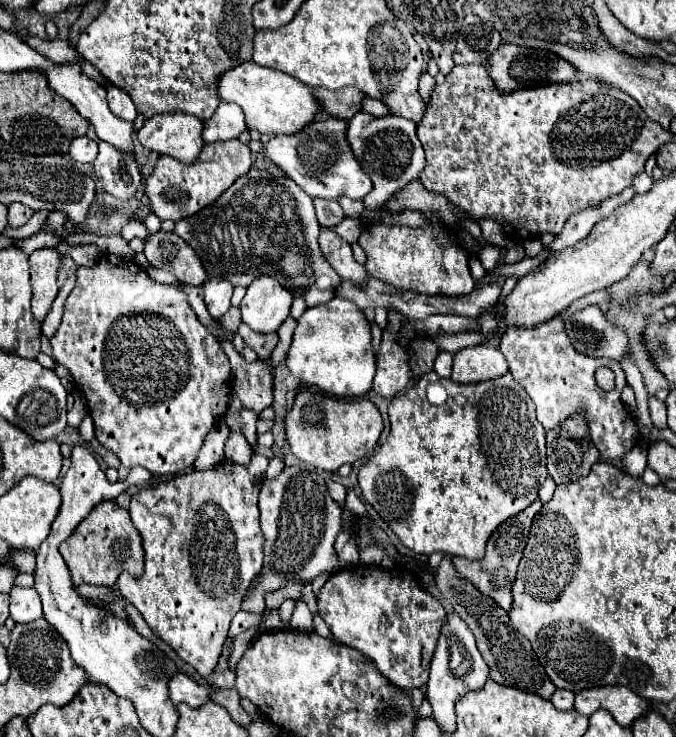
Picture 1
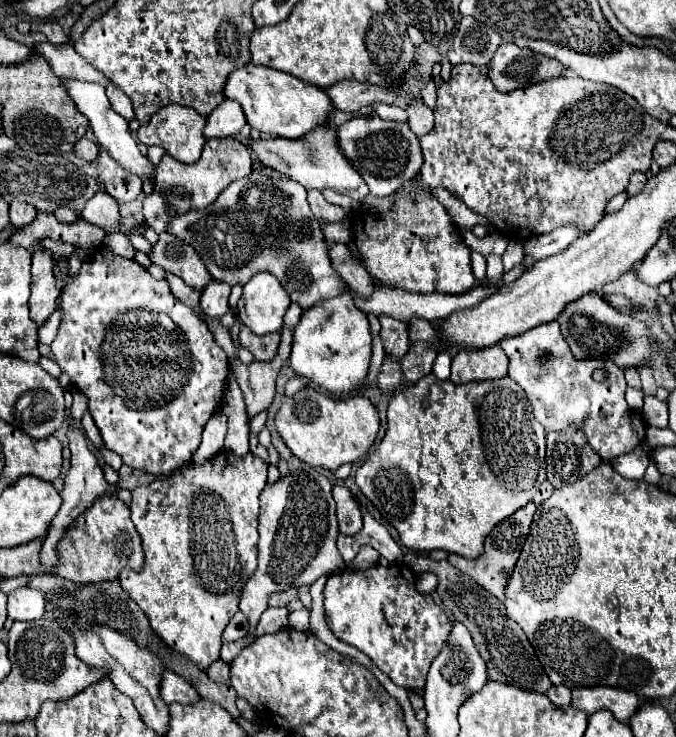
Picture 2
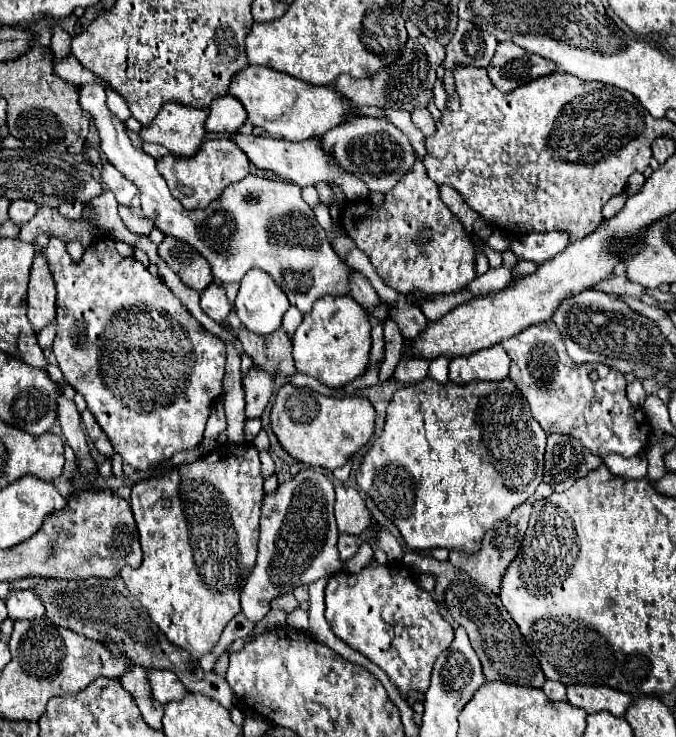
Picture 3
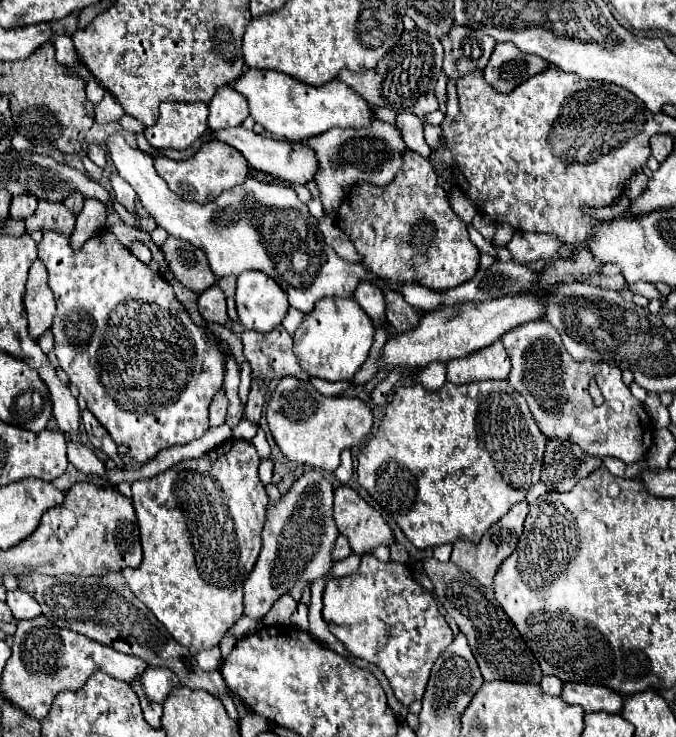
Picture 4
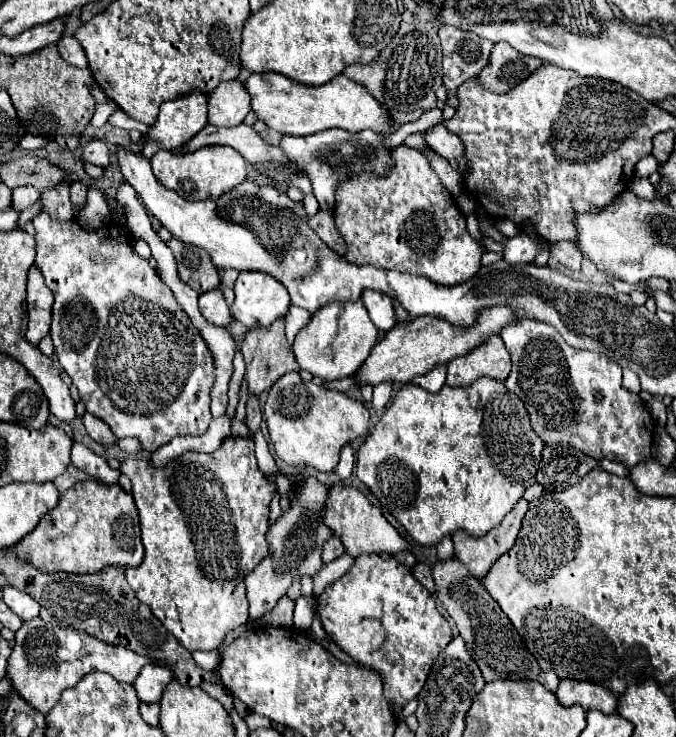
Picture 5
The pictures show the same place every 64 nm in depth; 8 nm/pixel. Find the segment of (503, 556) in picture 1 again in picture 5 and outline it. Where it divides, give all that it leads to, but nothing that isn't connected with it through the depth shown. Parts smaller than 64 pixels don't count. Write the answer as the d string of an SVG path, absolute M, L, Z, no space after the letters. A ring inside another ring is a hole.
M524 498L518 500L518 504L506 516L506 520L482 538L474 538L474 536L470 538L470 534L462 530L454 532L452 534L454 558L466 564L472 576L476 578L486 576L486 572L496 562L496 558L500 558L504 552L508 552L514 546L526 510L528 510L528 502Z

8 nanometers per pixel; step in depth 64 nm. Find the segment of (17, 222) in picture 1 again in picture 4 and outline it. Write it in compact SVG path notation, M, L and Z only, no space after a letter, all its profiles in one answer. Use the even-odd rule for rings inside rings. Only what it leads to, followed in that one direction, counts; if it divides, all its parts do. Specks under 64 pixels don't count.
M14 196L10 206L10 218L20 220L20 218L32 216L36 210L36 204L38 204L36 196Z

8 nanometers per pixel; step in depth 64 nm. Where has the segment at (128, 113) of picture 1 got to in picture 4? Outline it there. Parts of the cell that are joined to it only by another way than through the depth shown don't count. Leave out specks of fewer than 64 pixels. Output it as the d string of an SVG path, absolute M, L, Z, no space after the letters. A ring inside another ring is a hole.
M106 92L102 102L95 108L95 121L100 124L116 122L120 116L124 116L122 106L114 96L110 96L110 92Z

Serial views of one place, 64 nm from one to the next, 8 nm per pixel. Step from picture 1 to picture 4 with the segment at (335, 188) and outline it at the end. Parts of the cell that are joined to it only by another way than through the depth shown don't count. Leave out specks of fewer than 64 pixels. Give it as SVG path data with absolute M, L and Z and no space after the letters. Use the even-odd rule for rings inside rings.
M236 126L236 128L226 128L226 130L220 130L220 132L206 132L204 138L212 138L212 140L220 140L224 144L230 144L232 148L236 148L238 152L242 152L242 156L250 162L252 168L260 170L260 172L266 172L266 174L272 174L276 178L282 178L290 184L306 184L310 180L314 180L314 174L318 170L318 162L316 162L316 156L314 152L310 152L310 148L306 146L296 146L292 142L278 142L274 138L266 138L266 136L260 136L260 134L254 134L254 130L246 130L244 126Z

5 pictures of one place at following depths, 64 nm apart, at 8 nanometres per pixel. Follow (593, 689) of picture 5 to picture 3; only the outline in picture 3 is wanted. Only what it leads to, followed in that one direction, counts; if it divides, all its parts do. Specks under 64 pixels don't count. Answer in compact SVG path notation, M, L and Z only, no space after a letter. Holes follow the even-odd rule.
M586 684L566 686L566 698L572 706L584 708L588 714L606 710L618 718L624 716L626 706L632 702L632 698L620 690L606 686L586 686Z

